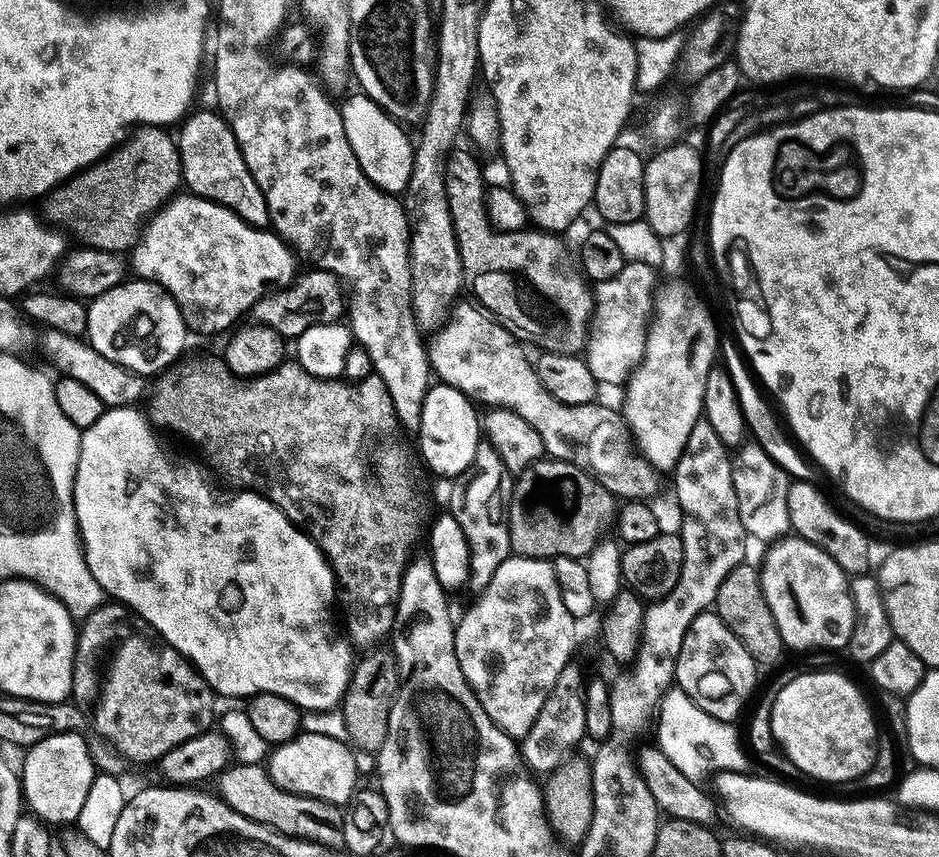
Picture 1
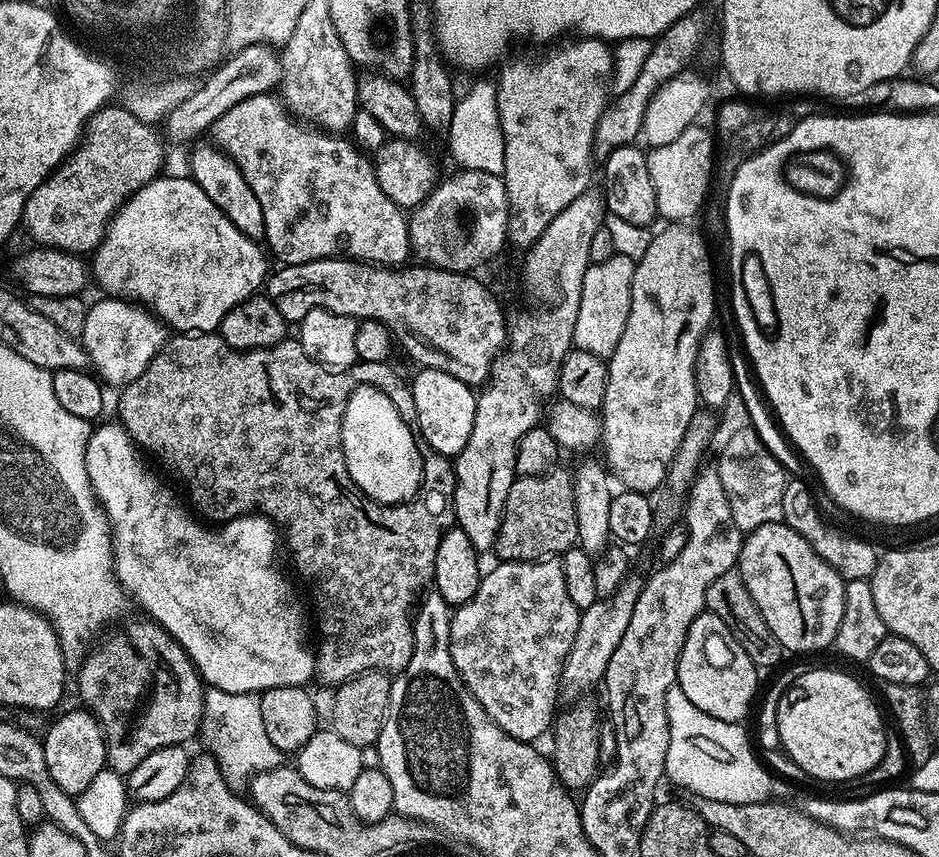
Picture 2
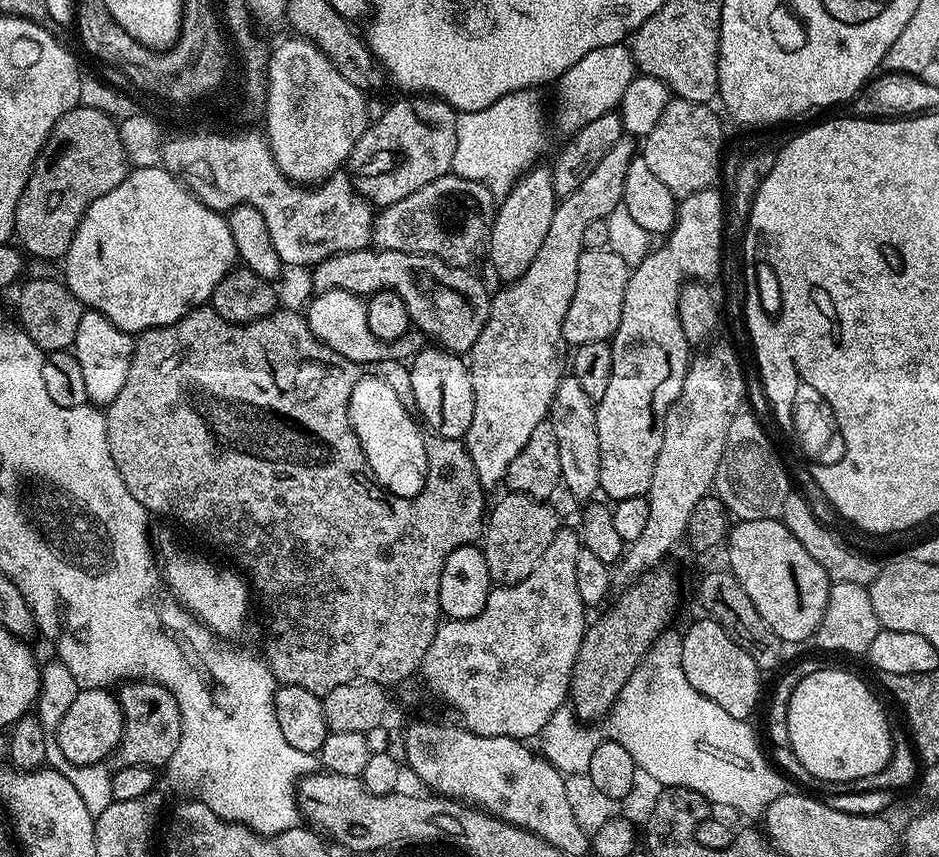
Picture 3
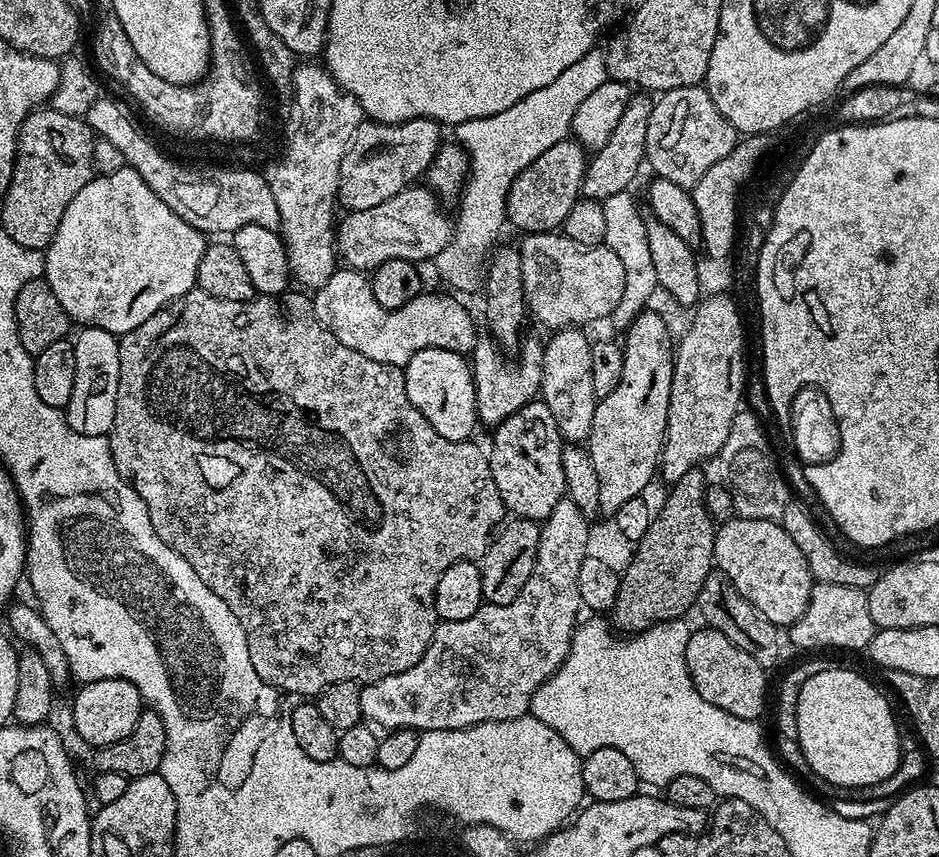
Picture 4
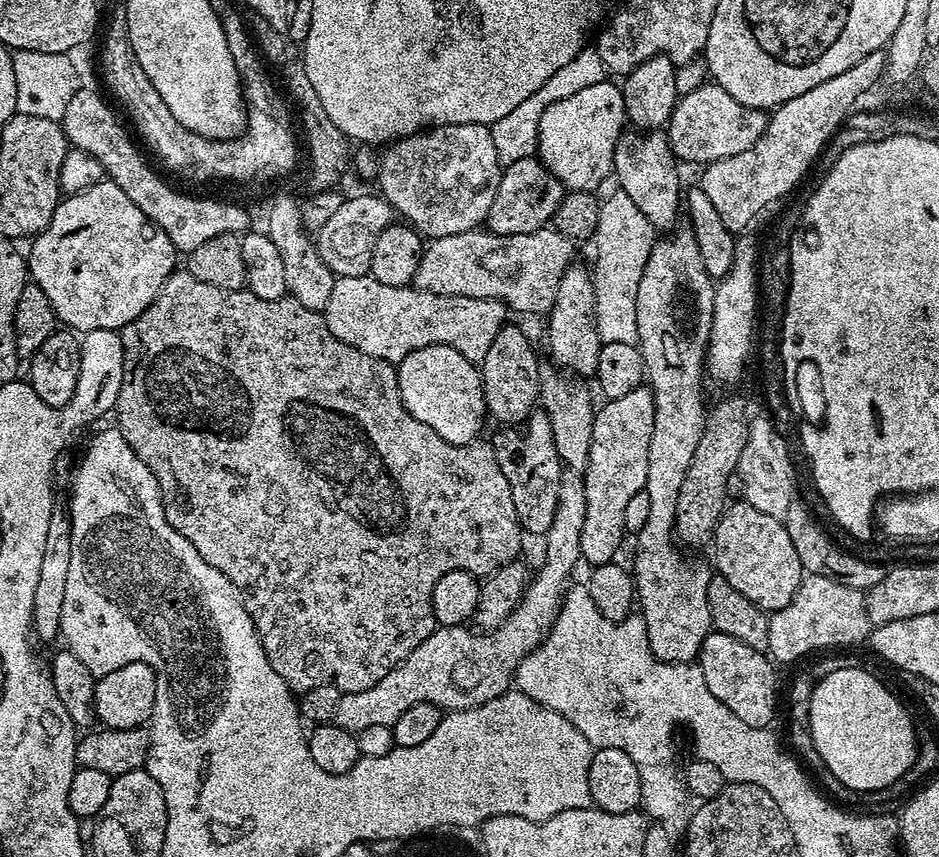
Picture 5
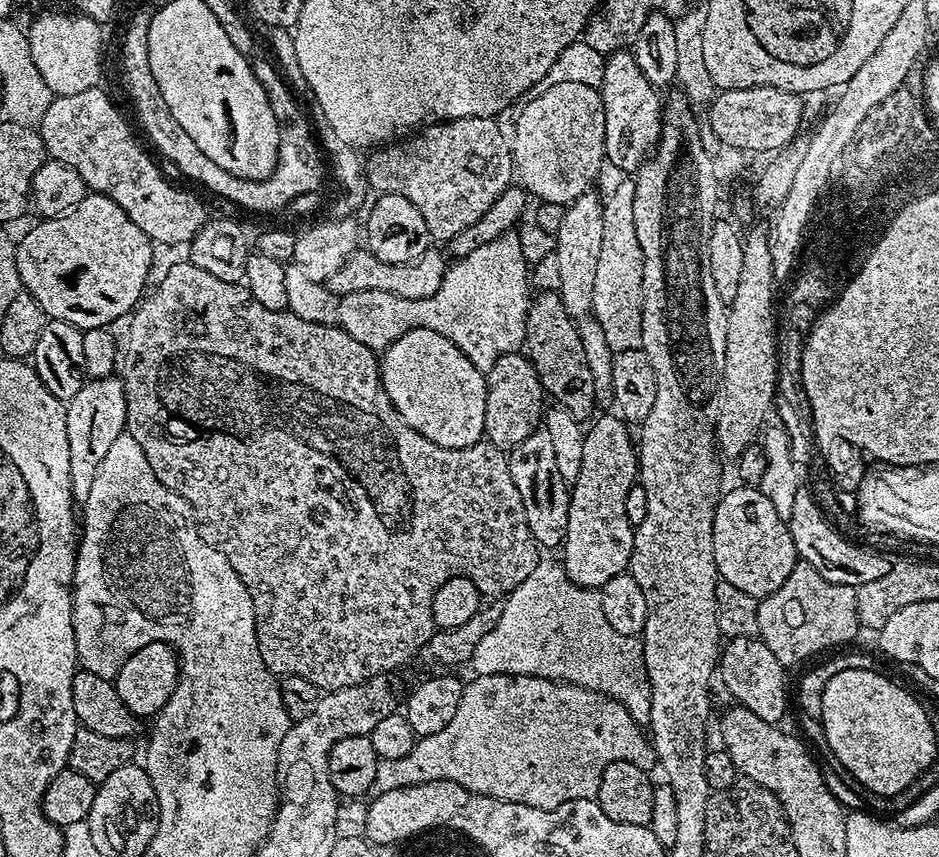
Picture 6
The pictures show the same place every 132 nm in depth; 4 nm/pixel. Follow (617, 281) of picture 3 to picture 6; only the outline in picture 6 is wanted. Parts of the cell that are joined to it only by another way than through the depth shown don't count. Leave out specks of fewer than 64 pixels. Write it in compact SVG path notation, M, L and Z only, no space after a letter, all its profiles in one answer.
M357 250L349 254L341 268L334 270L334 274L330 274L326 283L329 290L339 297L354 294L358 290L382 290L398 298L421 300L434 292L442 282L446 263L444 264L445 253L441 252L429 250L422 253L416 260L410 261L409 264L391 264L384 262L372 252Z

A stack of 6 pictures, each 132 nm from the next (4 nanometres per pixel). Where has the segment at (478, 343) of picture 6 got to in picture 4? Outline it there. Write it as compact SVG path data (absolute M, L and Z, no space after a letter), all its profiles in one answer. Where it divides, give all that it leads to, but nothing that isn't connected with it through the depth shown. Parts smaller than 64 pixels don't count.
M340 266L326 286L315 289L311 301L322 326L326 326L342 346L350 346L350 350L358 350L358 354L366 354L366 358L374 358L374 362L403 366L418 350L427 348L471 353L478 339L471 314L455 304L455 295L448 298L428 295L418 295L401 308L386 309L374 298L372 281L363 271Z

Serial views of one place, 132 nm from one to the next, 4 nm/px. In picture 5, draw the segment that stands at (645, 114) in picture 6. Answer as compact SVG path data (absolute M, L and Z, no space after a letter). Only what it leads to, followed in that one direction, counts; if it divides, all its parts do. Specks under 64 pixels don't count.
M628 130L621 135L616 144L612 163L614 180L620 183L617 184L619 191L630 194L634 206L638 206L642 214L646 214L653 229L671 229L677 223L676 214L679 210L681 213L682 188L680 192L680 172L676 167L676 155L672 153L670 142L663 131L652 130L641 134L636 130Z

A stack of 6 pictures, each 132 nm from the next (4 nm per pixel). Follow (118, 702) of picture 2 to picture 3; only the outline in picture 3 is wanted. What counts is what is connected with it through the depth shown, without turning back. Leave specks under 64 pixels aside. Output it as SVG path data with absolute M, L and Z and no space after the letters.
M151 680L124 682L119 685L118 699L124 715L124 729L118 746L112 752L110 764L113 769L126 766L146 766L153 770L163 769L174 758L182 734L182 722L178 702L160 684Z

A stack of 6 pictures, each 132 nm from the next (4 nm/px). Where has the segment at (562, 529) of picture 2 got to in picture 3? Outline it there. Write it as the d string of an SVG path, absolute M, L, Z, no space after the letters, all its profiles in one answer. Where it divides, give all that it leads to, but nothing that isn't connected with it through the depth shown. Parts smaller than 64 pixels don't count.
M508 492L493 508L491 505L482 529L482 547L493 585L511 586L522 582L538 566L538 558L546 554L546 546L554 542L554 534L562 527L559 514L550 505L521 492Z

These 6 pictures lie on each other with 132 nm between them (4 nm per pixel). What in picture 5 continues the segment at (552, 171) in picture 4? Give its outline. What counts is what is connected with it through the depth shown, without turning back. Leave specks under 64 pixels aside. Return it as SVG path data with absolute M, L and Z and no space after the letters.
M527 156L509 164L500 173L494 206L490 206L488 211L487 231L499 236L537 232L551 221L565 193L564 185L558 182L558 178L554 178L554 174L550 174L548 167L541 164L536 156Z

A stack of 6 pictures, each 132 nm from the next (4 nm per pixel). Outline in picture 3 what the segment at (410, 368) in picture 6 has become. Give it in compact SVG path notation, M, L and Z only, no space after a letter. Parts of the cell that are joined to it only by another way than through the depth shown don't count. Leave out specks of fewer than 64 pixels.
M439 346L431 347L421 347L411 357L412 373L408 376L408 384L412 387L412 400L420 411L419 419L425 425L428 423L435 435L445 436L447 440L459 440L468 433L474 418L472 376L467 363L457 353Z

